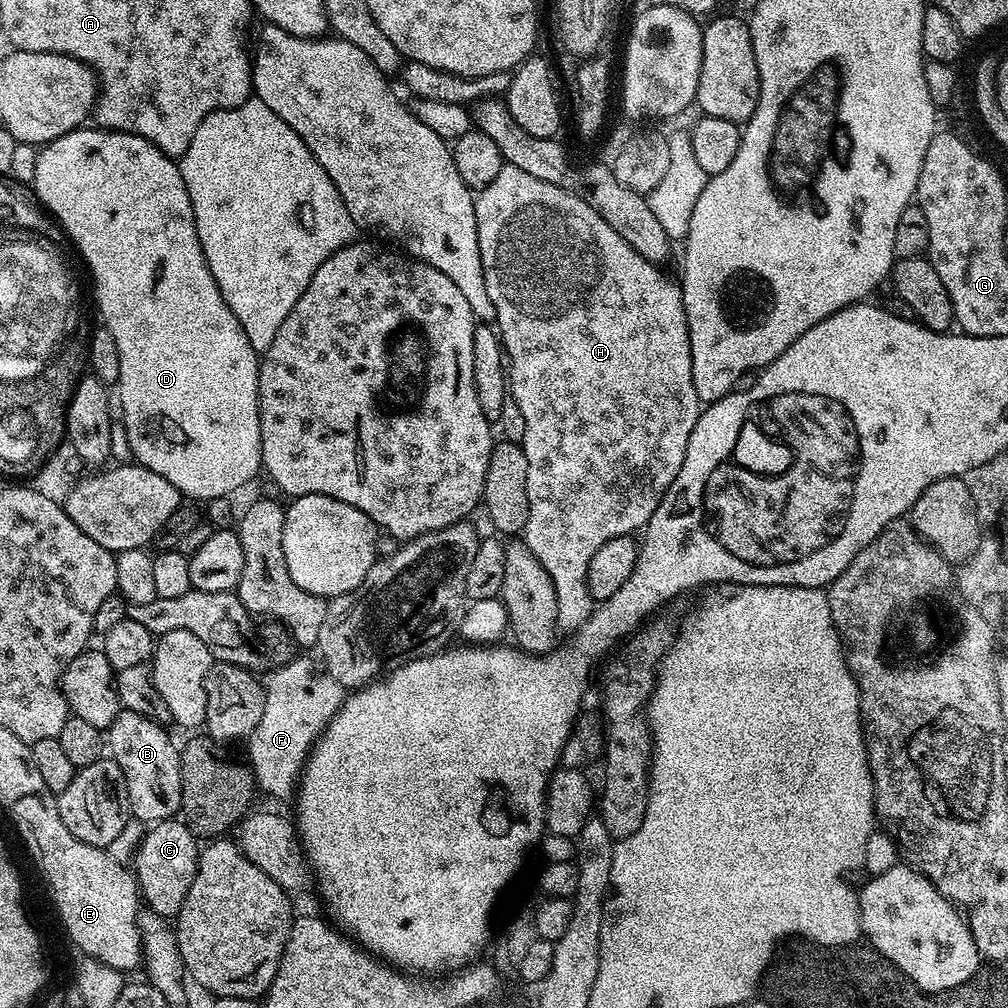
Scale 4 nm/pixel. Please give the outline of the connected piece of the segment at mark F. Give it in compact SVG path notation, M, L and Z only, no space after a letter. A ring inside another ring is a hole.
M293 657L288 664L273 668L262 680L264 702L262 719L247 737L248 765L257 787L276 797L295 793L299 776L317 737L343 704L341 684L328 673L321 657Z

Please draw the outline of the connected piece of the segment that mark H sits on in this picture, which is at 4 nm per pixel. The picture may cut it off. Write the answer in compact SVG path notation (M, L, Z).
M504 163L502 170L498 170L498 178L494 178L490 186L479 189L474 199L486 294L490 294L490 302L494 302L494 324L506 353L510 396L526 420L522 447L526 454L526 498L530 502L530 514L526 518L522 542L550 574L554 594L558 594L557 629L564 631L565 628L565 633L571 634L586 623L594 607L588 589L590 558L594 558L594 554L598 554L600 547L610 538L635 533L648 523L650 514L658 510L658 502L662 502L670 482L674 482L678 470L682 470L682 462L686 458L686 442L690 442L690 434L700 417L702 405L694 390L692 351L684 299L679 283L675 279L672 281L663 272L663 267L642 258L642 254L635 252L620 237L618 230L609 226L589 204L562 190L557 184L542 182L542 178L526 174L526 170L518 170L518 166Z

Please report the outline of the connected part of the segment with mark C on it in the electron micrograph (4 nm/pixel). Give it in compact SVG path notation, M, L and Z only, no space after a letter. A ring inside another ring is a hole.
M183 819L159 820L143 833L134 855L134 875L147 911L165 918L175 918L190 894L198 870L201 845Z

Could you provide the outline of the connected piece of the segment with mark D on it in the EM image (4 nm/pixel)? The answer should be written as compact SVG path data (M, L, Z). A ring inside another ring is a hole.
M81 126L73 130L73 132L62 134L62 138L50 141L49 144L43 145L37 152L40 153L37 154L36 165L32 168L32 184L36 187L37 196L35 196L35 199L51 213L55 223L59 225L59 227L60 224L64 227L65 234L76 243L76 248L80 251L81 258L88 263L88 272L92 275L93 286L96 287L96 308L100 311L101 318L104 319L101 320L103 327L108 328L110 334L114 334L114 343L118 346L118 358L120 359L120 379L118 381L120 404L118 400L118 412L119 415L120 412L124 415L124 417L122 417L122 423L126 430L126 438L128 439L127 451L129 453L132 452L131 459L135 461L135 463L142 465L143 468L154 470L154 474L162 474L162 478L166 478L166 482L170 482L170 486L174 486L179 490L181 497L188 499L189 496L190 499L201 500L201 502L228 497L232 490L237 489L242 483L257 479L262 472L262 465L260 463L260 391L258 390L261 357L254 350L254 346L250 346L250 338L246 338L246 334L242 334L242 326L238 322L238 318L234 318L234 310L230 310L230 306L226 306L226 302L222 298L222 290L218 290L218 282L214 282L214 274L210 274L210 266L206 266L206 254L202 254L202 246L204 244L198 242L196 217L190 204L190 194L186 194L186 182L182 182L179 163L177 163L173 157L167 156L162 150L158 150L158 146L154 146L154 142L146 142L146 138L142 138L138 134L109 132L107 128L97 128L95 126Z

